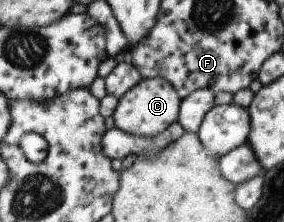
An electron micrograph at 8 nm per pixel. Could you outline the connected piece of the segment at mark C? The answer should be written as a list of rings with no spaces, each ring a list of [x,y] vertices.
[[[144,79],[119,99],[119,105],[113,114],[115,128],[139,137],[155,137],[179,120],[182,105],[183,99],[179,91],[168,79]]]

